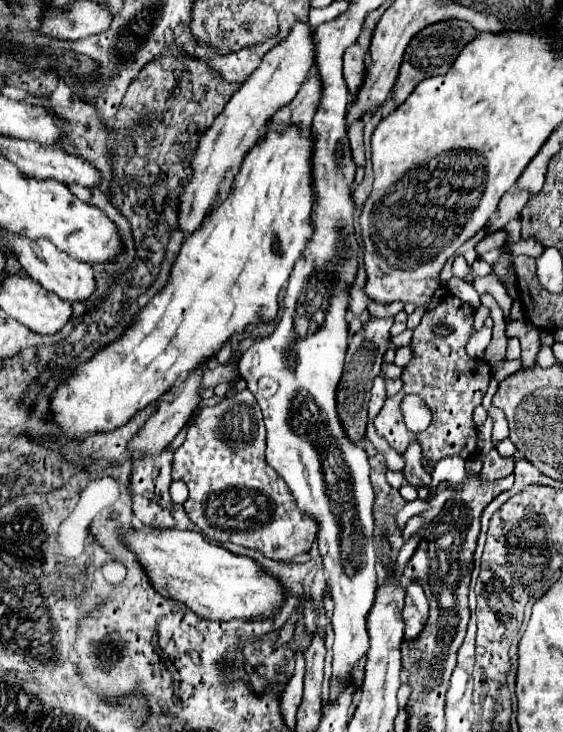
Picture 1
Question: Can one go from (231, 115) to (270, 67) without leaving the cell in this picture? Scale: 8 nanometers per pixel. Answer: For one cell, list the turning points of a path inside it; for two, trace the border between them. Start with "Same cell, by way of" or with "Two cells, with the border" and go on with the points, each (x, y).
Same cell, by way of (249, 95)

